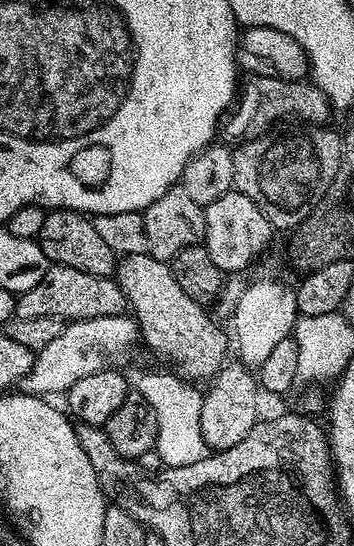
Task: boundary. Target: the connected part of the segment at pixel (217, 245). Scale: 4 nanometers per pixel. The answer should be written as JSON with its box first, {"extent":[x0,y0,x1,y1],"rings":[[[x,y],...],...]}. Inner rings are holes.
{"extent":[203,190,275,273],"rings":[[[231,190],[223,193],[219,201],[211,201],[207,205],[205,212],[205,238],[203,245],[207,253],[211,253],[211,261],[223,273],[229,271],[245,271],[261,254],[265,251],[265,246],[272,241],[275,236],[275,228],[267,221],[263,209],[251,201],[237,190]]]}

